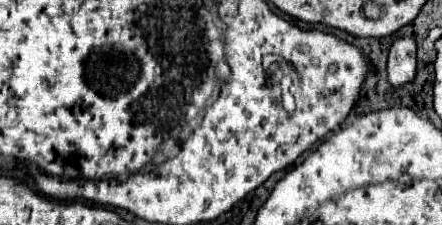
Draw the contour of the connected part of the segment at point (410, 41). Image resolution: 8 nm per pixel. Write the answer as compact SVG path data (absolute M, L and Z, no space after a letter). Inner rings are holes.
M403 37L393 43L387 61L387 75L391 85L409 83L415 77L415 53L417 43L413 37Z

